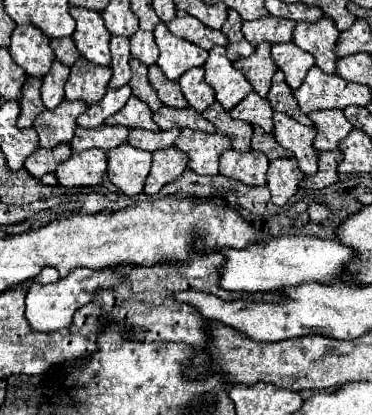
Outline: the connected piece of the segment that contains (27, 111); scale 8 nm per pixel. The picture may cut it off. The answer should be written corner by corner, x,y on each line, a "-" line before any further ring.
28,76
22,86
22,100
20,100
20,116
18,116
18,128
30,128
34,118
46,110
40,98
40,86
42,78

